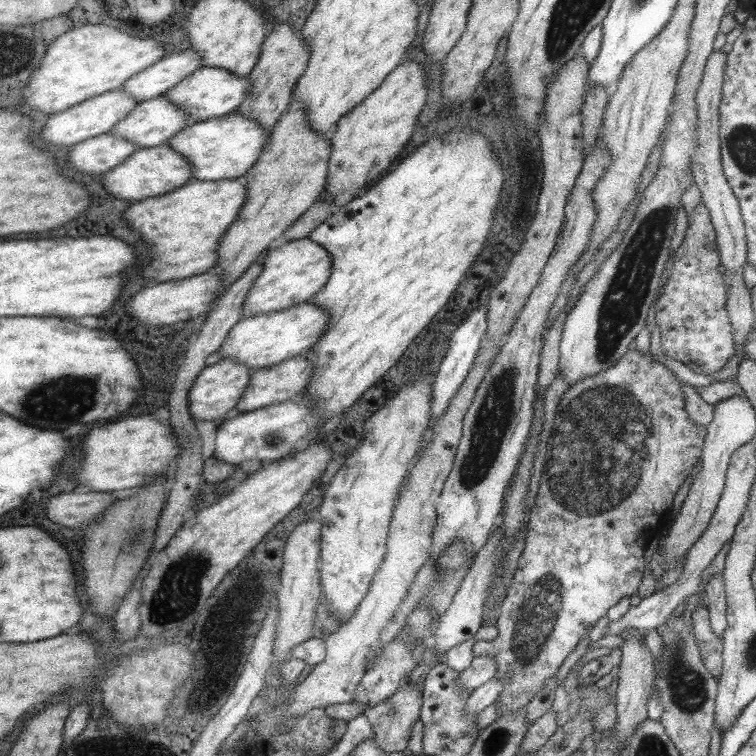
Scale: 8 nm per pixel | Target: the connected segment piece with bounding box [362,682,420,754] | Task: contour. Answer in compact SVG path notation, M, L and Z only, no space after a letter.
M403 682L383 703L364 710L362 715L369 721L372 739L379 750L389 754L405 749L411 726L420 718L417 700L419 688Z

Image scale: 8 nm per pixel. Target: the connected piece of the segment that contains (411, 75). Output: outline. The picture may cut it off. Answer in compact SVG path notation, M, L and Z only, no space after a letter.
M402 62L371 95L347 112L328 136L330 152L327 184L320 199L336 210L357 198L369 180L385 172L407 144L425 98L425 72L417 62Z

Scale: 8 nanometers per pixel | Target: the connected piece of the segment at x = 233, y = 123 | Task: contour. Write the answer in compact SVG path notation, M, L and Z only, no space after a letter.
M233 112L200 123L193 122L177 132L177 135L165 144L187 159L189 169L193 169L193 178L202 182L214 182L214 180L241 179L257 162L268 135L267 131L253 119Z

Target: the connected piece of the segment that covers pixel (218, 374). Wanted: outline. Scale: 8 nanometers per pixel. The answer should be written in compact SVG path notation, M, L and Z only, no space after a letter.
M221 359L215 364L203 367L195 380L192 388L187 392L187 410L193 420L203 420L203 422L214 422L221 424L223 416L233 410L237 400L241 399L241 394L245 391L245 386L250 383L251 370L243 363L237 363L233 359Z

